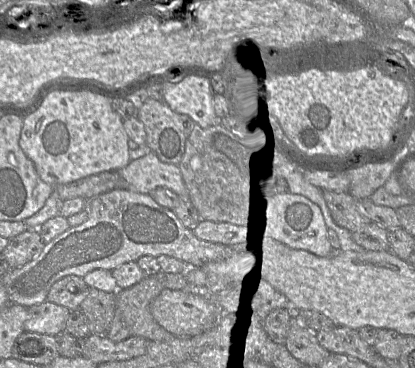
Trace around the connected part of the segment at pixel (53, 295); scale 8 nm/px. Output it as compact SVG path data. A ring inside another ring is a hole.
M69 275L53 284L47 295L47 301L76 311L87 297L89 289L91 288L82 277Z

